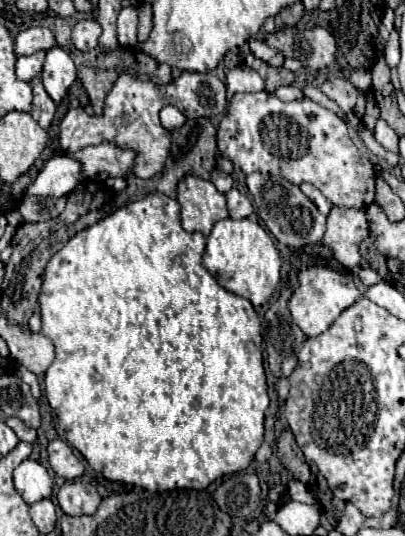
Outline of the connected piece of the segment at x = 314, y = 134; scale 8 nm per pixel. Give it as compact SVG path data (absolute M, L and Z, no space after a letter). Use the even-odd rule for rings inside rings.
M249 92L235 94L229 100L229 110L217 128L219 152L237 164L245 174L263 172L277 174L299 186L303 182L315 184L333 206L365 210L375 200L375 164L361 160L361 150L349 138L347 124L339 120L333 112L319 106L317 102L303 98L301 102L281 102L271 92Z

